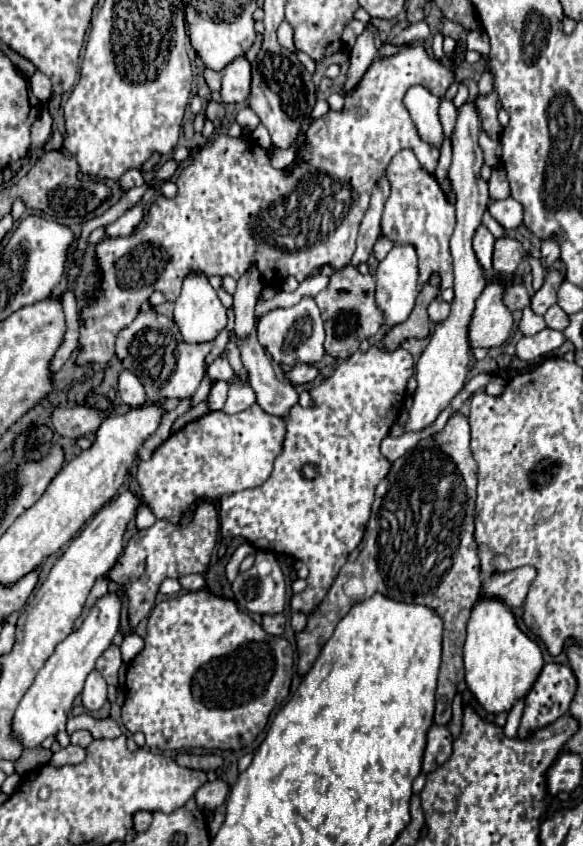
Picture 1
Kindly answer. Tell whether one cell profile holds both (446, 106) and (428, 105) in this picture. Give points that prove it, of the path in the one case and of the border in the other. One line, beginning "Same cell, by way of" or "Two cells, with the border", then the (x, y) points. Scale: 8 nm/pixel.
Two cells, with the border (441, 97), (441, 103), (439, 106), (438, 113), (446, 139)

